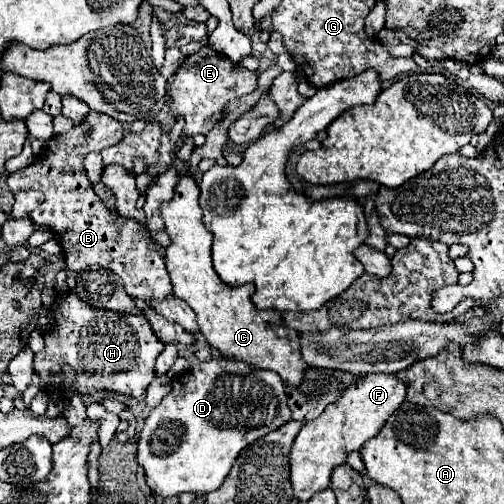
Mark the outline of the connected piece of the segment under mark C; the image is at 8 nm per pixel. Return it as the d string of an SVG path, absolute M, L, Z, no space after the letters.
M186 175L178 181L170 203L162 205L164 231L170 235L172 245L166 249L166 269L170 273L174 293L182 297L196 313L196 323L204 339L218 349L226 359L238 359L252 369L276 371L282 381L296 387L304 381L308 363L300 357L300 333L288 327L278 311L260 311L252 303L254 285L228 287L212 267L212 237L202 225L202 211L198 205L198 185Z

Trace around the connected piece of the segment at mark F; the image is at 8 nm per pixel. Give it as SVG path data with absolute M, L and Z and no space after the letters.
M372 373L352 381L342 391L342 397L336 399L338 403L330 403L318 419L304 423L296 435L290 453L290 481L294 495L300 501L308 501L314 493L330 487L334 467L344 465L348 453L360 451L368 439L376 437L404 399L406 385L394 373Z

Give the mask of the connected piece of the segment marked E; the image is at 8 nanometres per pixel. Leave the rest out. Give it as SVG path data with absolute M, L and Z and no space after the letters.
M202 47L198 53L188 55L178 71L168 79L168 97L170 97L170 113L178 119L184 119L182 141L174 149L174 155L184 143L184 137L194 137L198 133L208 135L208 131L222 119L224 107L246 93L256 91L258 77L248 69L234 69L232 63L218 51L210 47Z

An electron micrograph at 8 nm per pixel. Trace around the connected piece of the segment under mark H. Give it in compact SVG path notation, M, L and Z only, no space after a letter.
M76 289L60 295L52 303L52 329L44 333L44 349L34 355L34 371L42 377L42 383L52 393L62 393L64 375L62 367L70 365L76 373L72 387L80 397L96 391L114 391L128 397L144 395L152 383L154 361L164 349L164 343L152 331L150 321L144 315L114 313L106 309L94 309L84 303Z

